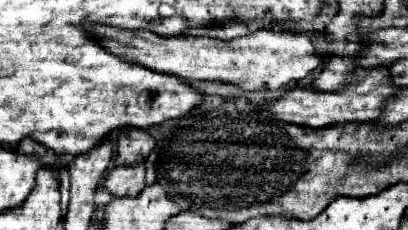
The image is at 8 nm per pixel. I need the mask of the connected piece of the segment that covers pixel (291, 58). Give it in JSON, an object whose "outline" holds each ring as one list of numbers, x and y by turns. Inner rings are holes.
{"outline":[[95,27,95,35,111,53,125,61,147,65,159,73,171,73,189,81,225,81,243,87,245,91,277,91,285,85,307,77,323,63,323,55,309,51,311,39,307,33,283,29,259,29,245,37,221,41,213,37,159,37,147,31,127,31,111,27]]}

